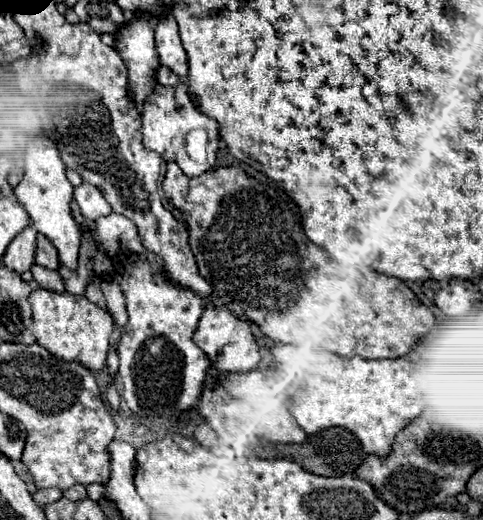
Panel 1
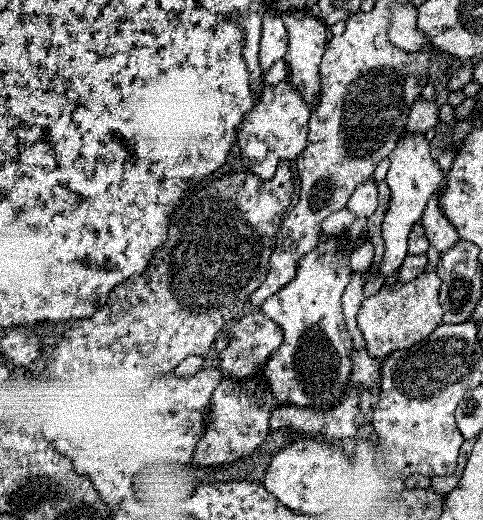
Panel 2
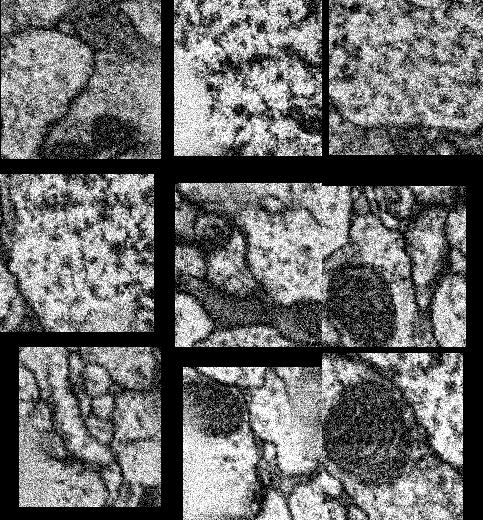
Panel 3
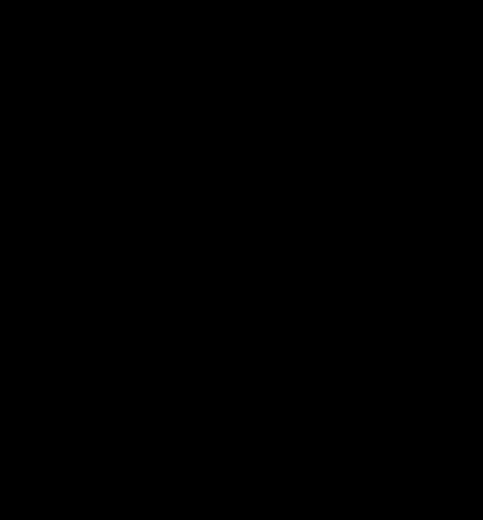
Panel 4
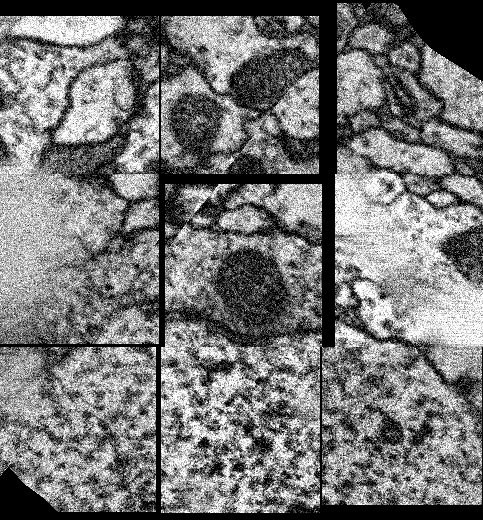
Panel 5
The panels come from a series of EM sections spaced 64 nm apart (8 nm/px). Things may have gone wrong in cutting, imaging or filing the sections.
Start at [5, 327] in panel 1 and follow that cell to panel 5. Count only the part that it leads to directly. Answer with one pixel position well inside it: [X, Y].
[409, 102]

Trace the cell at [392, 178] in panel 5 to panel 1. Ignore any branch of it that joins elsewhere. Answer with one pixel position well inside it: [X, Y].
[93, 203]

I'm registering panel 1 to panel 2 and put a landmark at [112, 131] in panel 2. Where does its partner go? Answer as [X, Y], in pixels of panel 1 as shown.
[337, 113]

